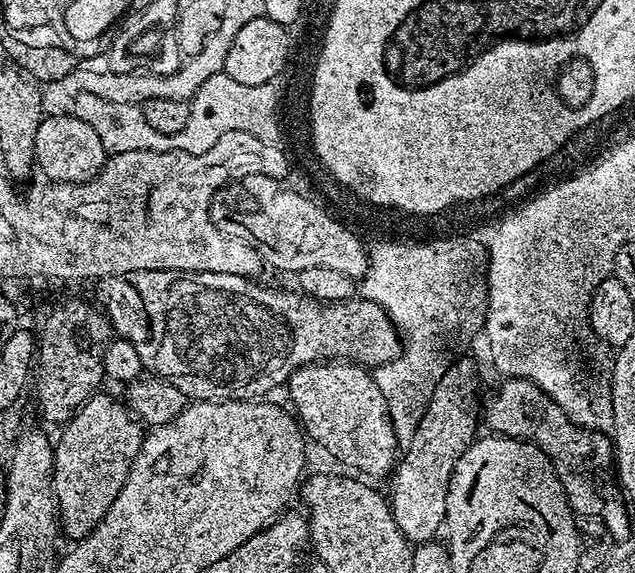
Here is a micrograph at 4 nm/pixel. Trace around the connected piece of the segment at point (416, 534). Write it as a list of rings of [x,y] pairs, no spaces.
[[[460,359],[456,362],[453,360],[445,374],[438,379],[438,383],[434,387],[434,393],[430,396],[429,405],[425,409],[425,414],[422,415],[421,423],[418,424],[418,429],[410,442],[410,447],[406,447],[402,451],[402,456],[394,469],[394,478],[396,477],[396,479],[392,483],[390,504],[394,515],[394,523],[398,523],[402,535],[408,541],[423,543],[433,540],[439,529],[441,532],[442,526],[445,524],[446,495],[450,487],[452,472],[456,466],[456,460],[467,451],[469,445],[477,436],[476,421],[478,425],[476,369],[468,359]]]

